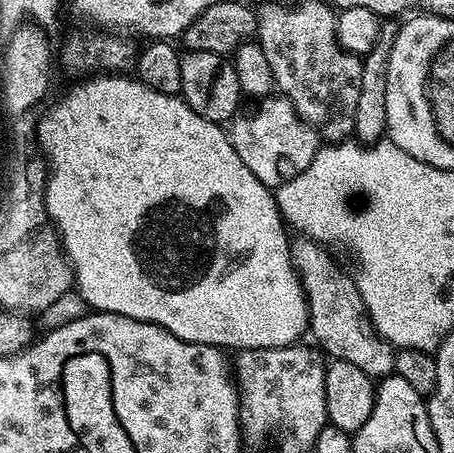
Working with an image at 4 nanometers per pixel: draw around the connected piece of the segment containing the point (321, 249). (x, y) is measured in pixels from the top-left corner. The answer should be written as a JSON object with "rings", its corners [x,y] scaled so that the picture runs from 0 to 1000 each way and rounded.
{"rings":[[[665,525],[639,541],[641,581],[650,585],[650,603],[659,609],[659,623],[667,629],[667,645],[676,653],[676,695],[681,700],[683,740],[694,740],[703,748],[700,766],[709,770],[722,788],[778,799],[793,817],[804,817],[819,834],[841,834],[868,823],[872,770],[848,746],[830,737],[813,693],[804,684],[804,667],[795,658],[789,631],[782,629],[782,611],[771,598],[753,600],[747,583],[727,565],[722,550],[714,541],[683,528]]]}

